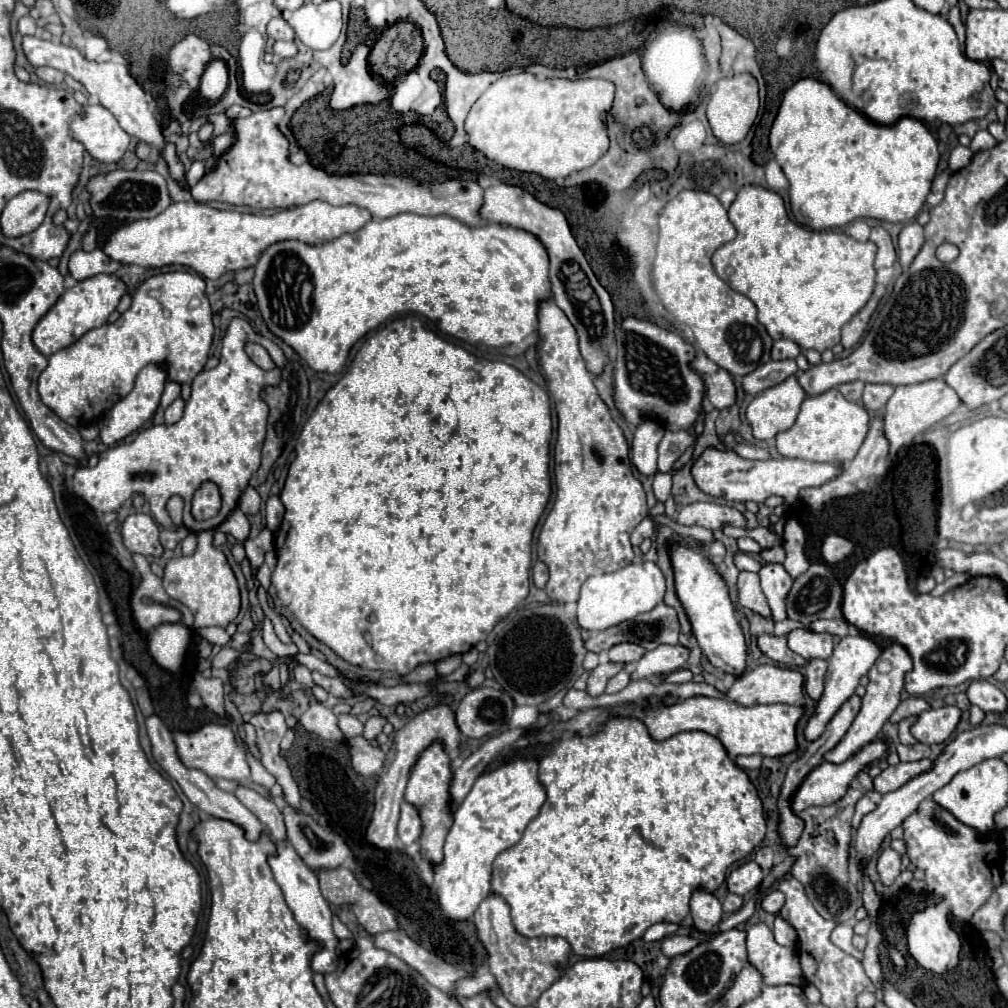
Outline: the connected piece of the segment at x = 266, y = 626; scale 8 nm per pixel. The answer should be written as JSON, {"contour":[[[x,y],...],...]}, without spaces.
{"contour":[[[263,617],[261,629],[263,629],[263,641],[265,641],[265,645],[267,645],[267,647],[277,655],[277,657],[283,657],[285,653],[293,653],[293,651],[297,651],[295,645],[285,647],[285,645],[277,639],[277,635],[275,635],[275,631],[273,631],[273,625],[271,625],[269,617]]]}

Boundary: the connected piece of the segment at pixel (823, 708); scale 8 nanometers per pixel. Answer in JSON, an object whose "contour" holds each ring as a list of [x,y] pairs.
{"contour":[[[863,634],[847,635],[847,637],[843,637],[843,639],[835,645],[833,655],[827,659],[827,661],[829,661],[829,669],[827,669],[827,675],[825,675],[825,693],[823,693],[823,697],[821,697],[819,703],[817,703],[817,715],[809,719],[807,729],[805,729],[805,737],[807,737],[809,741],[817,739],[817,737],[823,733],[825,725],[829,723],[829,719],[831,719],[831,717],[837,713],[837,709],[855,693],[855,689],[857,689],[861,677],[867,675],[867,671],[873,667],[873,663],[879,659],[879,655],[881,655],[879,645],[877,645],[873,639]]]}

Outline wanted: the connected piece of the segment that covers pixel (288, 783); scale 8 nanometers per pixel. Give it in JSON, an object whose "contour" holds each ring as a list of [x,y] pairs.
{"contour":[[[269,711],[269,713],[257,713],[251,717],[251,725],[257,729],[257,745],[261,751],[261,763],[263,767],[277,779],[277,783],[283,787],[285,801],[295,809],[301,811],[301,795],[299,789],[291,777],[291,771],[287,767],[287,761],[279,755],[279,743],[287,731],[287,723],[281,711]]]}

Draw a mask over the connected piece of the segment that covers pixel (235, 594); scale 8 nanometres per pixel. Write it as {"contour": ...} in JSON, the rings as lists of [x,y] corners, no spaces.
{"contour":[[[201,531],[197,551],[191,557],[175,557],[165,567],[163,587],[171,599],[181,601],[195,615],[195,627],[227,627],[241,609],[239,585],[223,551],[213,547],[213,531]]]}

